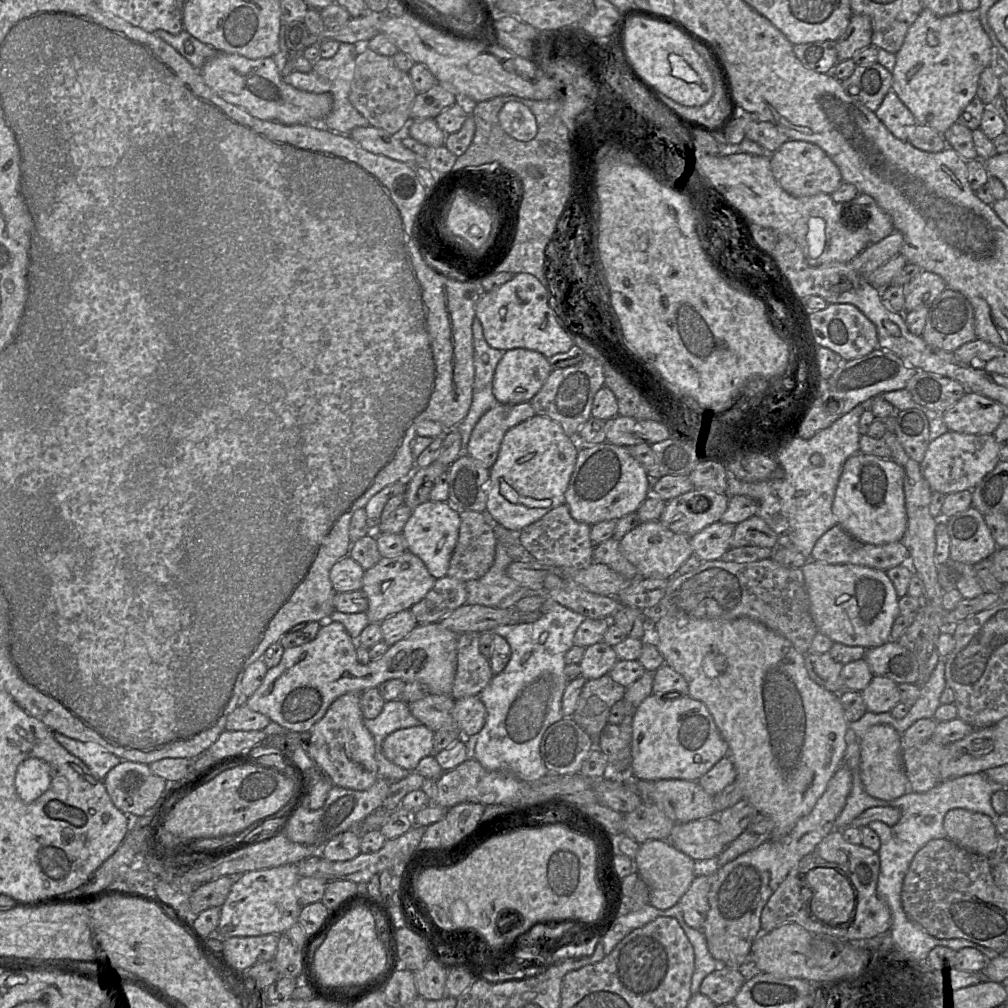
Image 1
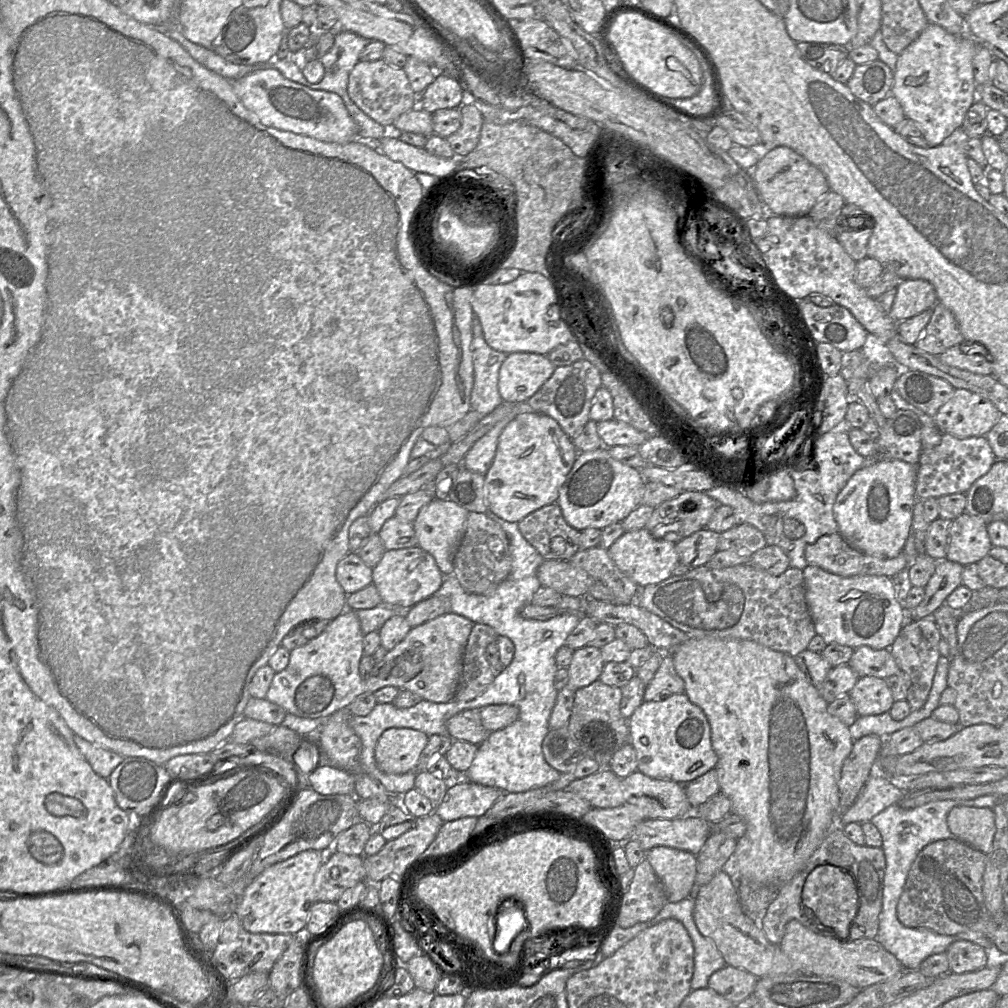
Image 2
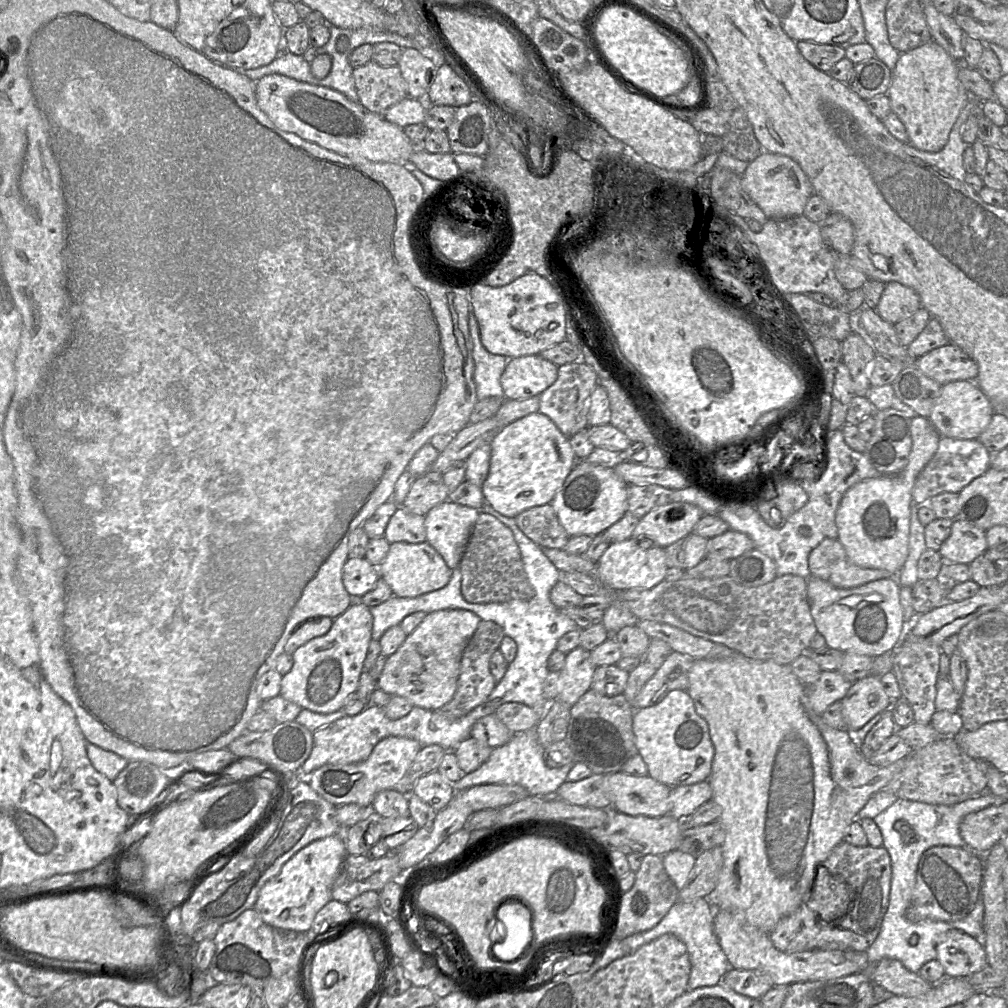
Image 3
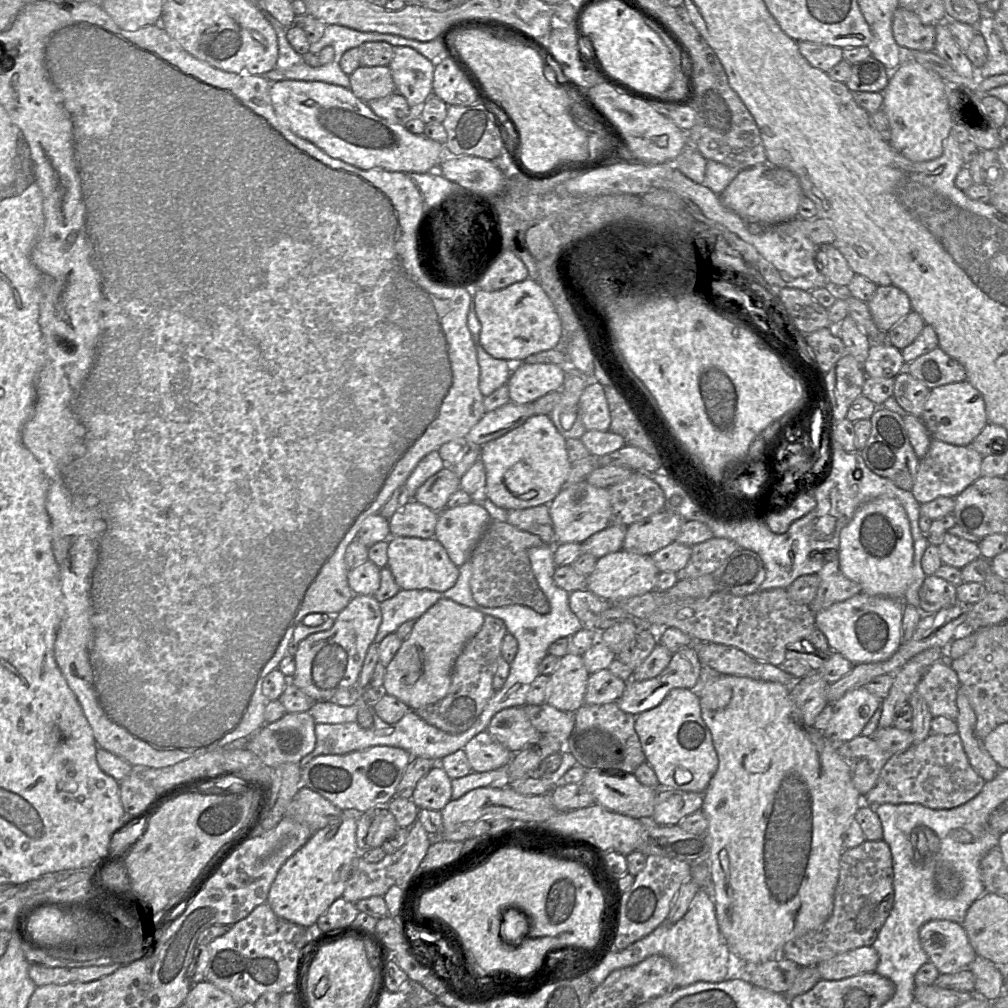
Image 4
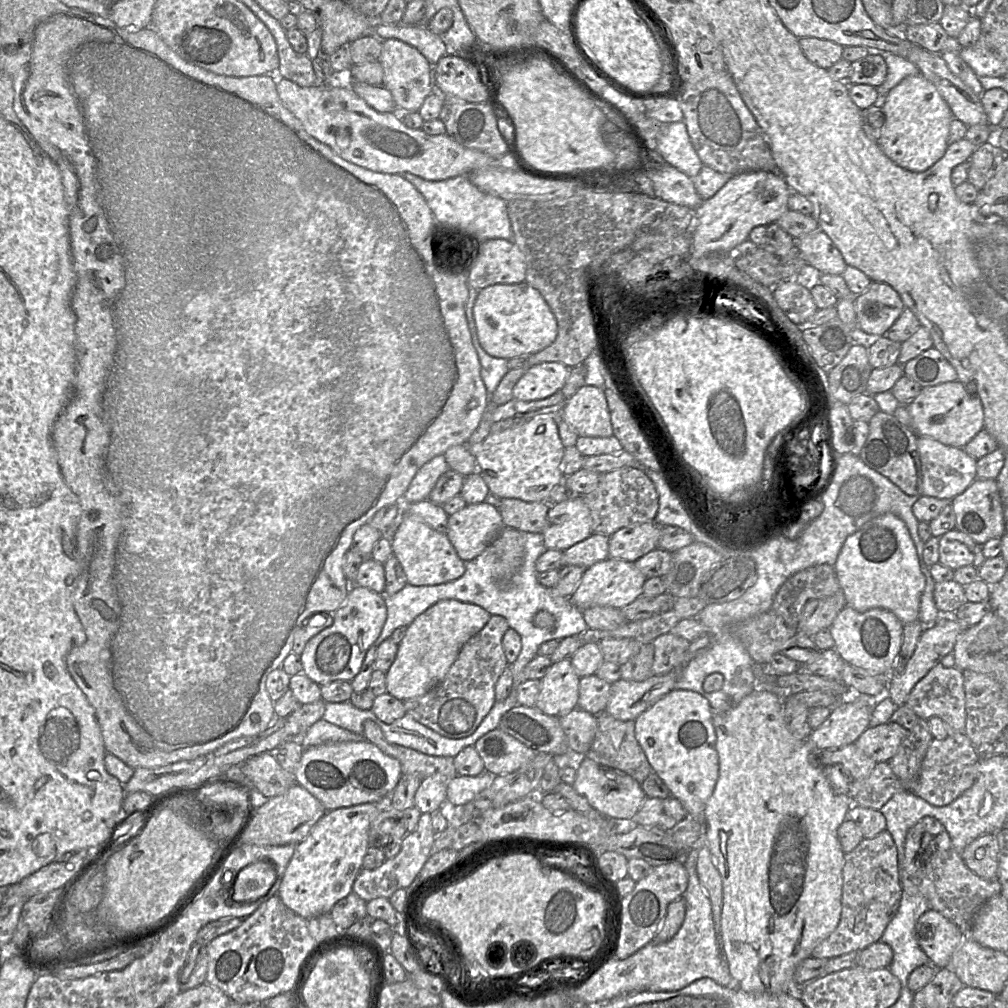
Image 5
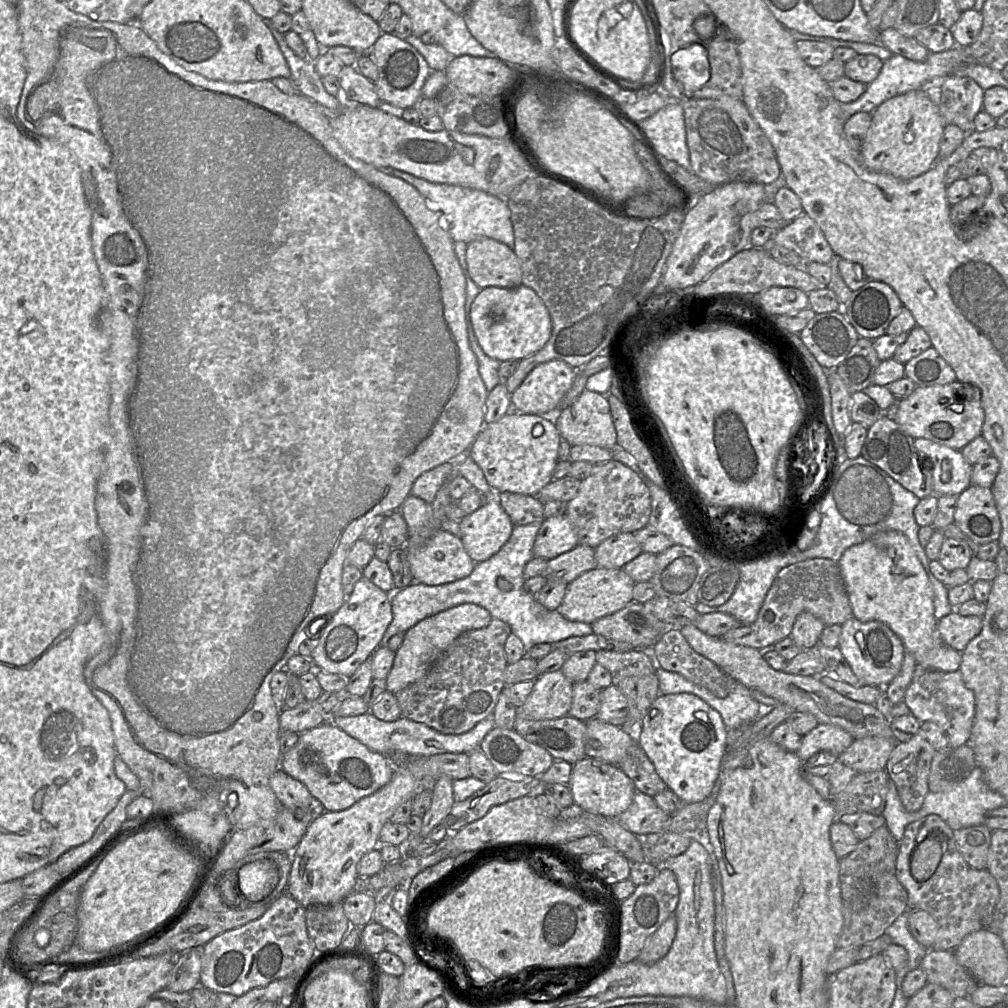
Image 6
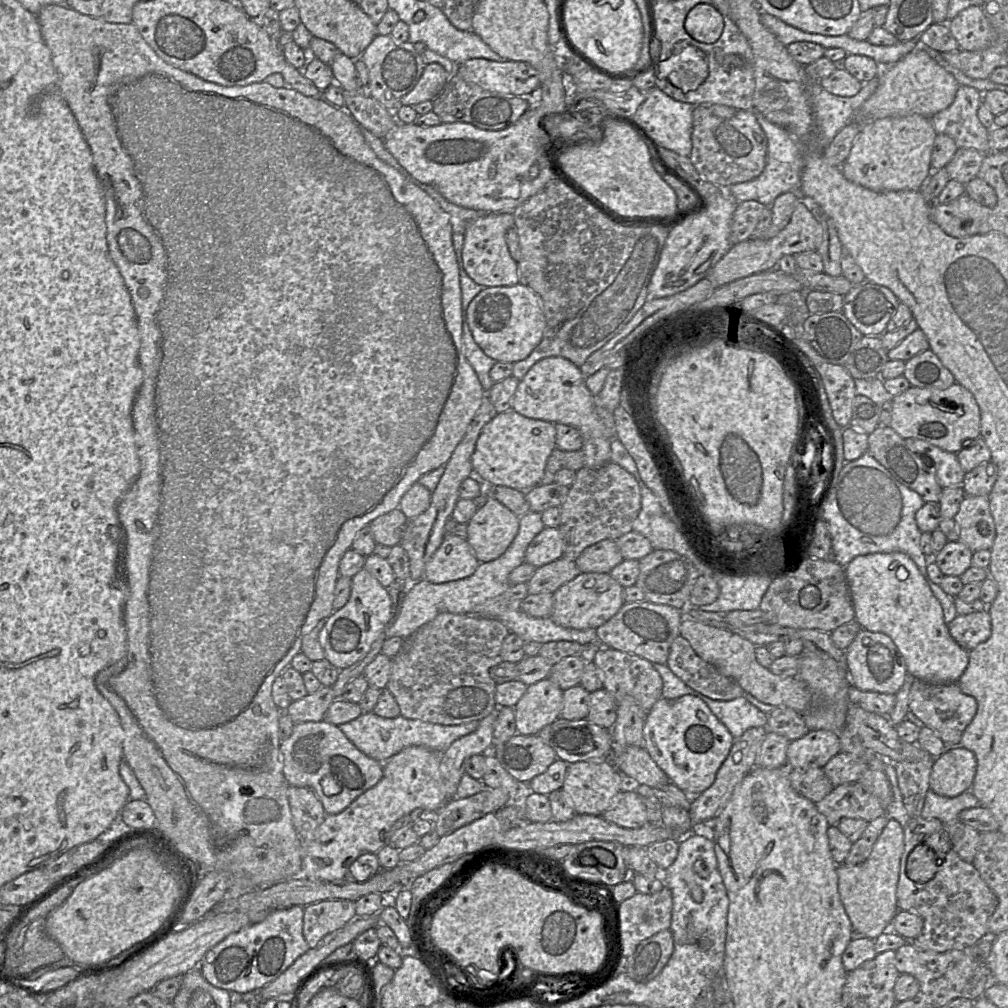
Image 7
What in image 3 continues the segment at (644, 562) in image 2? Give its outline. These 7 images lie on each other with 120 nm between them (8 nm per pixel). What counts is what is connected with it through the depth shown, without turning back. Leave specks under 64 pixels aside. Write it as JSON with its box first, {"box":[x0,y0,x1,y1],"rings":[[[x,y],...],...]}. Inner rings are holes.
{"box":[597,537,667,590],"rings":[[[631,537],[608,546],[597,562],[597,579],[606,590],[650,589],[664,580],[667,569],[664,548],[644,547]]]}

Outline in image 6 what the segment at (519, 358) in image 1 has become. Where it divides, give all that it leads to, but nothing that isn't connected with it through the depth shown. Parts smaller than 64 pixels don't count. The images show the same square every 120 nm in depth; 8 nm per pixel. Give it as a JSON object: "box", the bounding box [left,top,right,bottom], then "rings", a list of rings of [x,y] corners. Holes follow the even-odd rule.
{"box":[512,360,576,416],"rings":[[[551,360],[537,365],[512,393],[512,410],[539,416],[553,415],[560,408],[560,401],[571,388],[576,370],[562,360]]]}

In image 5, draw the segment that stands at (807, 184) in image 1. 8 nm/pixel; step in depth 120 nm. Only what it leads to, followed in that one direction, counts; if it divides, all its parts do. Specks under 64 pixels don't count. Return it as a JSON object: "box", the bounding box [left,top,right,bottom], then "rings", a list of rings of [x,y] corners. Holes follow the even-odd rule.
{"box":[691,171,791,257],"rings":[[[748,171],[733,175],[711,198],[694,211],[691,229],[691,257],[708,254],[735,254],[747,245],[751,230],[756,226],[775,223],[788,209],[791,189],[779,172]]]}

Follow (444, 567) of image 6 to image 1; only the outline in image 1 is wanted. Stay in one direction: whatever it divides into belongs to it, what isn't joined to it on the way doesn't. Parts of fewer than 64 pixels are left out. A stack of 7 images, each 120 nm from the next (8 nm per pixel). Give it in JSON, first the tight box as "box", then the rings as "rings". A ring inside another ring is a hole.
{"box":[362,551,436,623],"rings":[[[409,551],[391,558],[382,557],[377,564],[365,571],[363,577],[362,590],[368,598],[366,614],[369,622],[381,623],[393,614],[409,610],[426,596],[436,580],[424,562]]]}

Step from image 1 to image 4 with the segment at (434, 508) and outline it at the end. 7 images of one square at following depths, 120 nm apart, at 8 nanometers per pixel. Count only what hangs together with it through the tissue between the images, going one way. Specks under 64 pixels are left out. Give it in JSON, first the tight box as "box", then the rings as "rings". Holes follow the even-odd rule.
{"box":[435,502,491,567],"rings":[[[477,502],[454,508],[445,508],[438,513],[435,538],[446,549],[451,561],[461,567],[471,554],[490,524],[491,517],[484,506]]]}

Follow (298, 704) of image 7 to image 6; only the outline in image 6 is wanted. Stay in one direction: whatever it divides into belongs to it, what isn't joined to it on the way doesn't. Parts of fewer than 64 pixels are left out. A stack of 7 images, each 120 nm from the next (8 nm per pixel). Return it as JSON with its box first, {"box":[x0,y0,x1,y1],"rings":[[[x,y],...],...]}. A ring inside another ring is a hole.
{"box":[280,700,328,733],"rings":[[[305,700],[294,708],[282,708],[280,711],[281,731],[303,733],[328,721],[317,701]]]}

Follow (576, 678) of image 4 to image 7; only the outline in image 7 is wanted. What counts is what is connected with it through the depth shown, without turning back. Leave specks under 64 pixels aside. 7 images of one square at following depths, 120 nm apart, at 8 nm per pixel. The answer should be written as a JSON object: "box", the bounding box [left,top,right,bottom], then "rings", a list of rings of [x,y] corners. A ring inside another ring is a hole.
{"box":[514,678,563,735],"rings":[[[549,678],[528,686],[514,706],[517,733],[538,735],[542,728],[555,722],[563,709],[563,692]]]}

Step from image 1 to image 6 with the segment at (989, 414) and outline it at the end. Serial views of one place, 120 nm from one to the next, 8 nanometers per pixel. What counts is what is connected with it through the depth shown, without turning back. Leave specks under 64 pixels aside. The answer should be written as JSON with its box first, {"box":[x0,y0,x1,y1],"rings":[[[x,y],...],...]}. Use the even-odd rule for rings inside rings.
{"box":[894,380,985,450],"rings":[[[955,380],[945,385],[916,386],[908,397],[896,401],[899,401],[899,409],[894,421],[913,438],[925,438],[961,450],[974,438],[981,435],[985,412],[981,404],[981,390],[976,385]]]}

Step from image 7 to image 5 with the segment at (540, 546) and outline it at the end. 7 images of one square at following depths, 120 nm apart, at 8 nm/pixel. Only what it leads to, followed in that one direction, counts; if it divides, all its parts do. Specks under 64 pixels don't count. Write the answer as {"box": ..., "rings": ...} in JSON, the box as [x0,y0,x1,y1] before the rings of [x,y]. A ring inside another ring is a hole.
{"box":[542,496,592,551],"rings":[[[582,496],[550,505],[542,532],[547,550],[565,551],[591,534],[592,517]]]}

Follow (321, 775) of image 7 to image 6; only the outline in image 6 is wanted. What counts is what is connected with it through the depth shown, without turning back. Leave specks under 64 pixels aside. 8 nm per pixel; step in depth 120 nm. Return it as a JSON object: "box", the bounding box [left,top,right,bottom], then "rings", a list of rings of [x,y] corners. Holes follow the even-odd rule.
{"box":[281,722,393,812],"rings":[[[327,722],[300,734],[298,742],[282,755],[281,770],[306,786],[325,812],[350,808],[361,798],[385,786],[393,777],[389,757],[374,752],[357,739]]]}

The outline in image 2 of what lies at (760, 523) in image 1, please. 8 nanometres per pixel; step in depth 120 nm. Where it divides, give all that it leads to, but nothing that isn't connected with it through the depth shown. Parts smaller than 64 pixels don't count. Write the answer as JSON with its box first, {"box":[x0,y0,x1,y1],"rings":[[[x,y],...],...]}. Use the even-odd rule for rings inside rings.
{"box":[717,524,766,557],"rings":[[[741,524],[720,534],[717,550],[735,551],[739,555],[751,557],[766,545],[764,535],[757,528],[750,524]]]}

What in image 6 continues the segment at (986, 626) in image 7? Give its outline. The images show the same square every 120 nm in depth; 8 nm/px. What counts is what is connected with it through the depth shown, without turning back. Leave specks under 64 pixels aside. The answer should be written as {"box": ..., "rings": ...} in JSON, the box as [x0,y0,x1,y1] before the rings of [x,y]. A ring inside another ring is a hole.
{"box":[937,609,982,653],"rings":[[[955,609],[937,623],[937,630],[944,643],[960,653],[981,629],[982,617],[962,616]]]}

